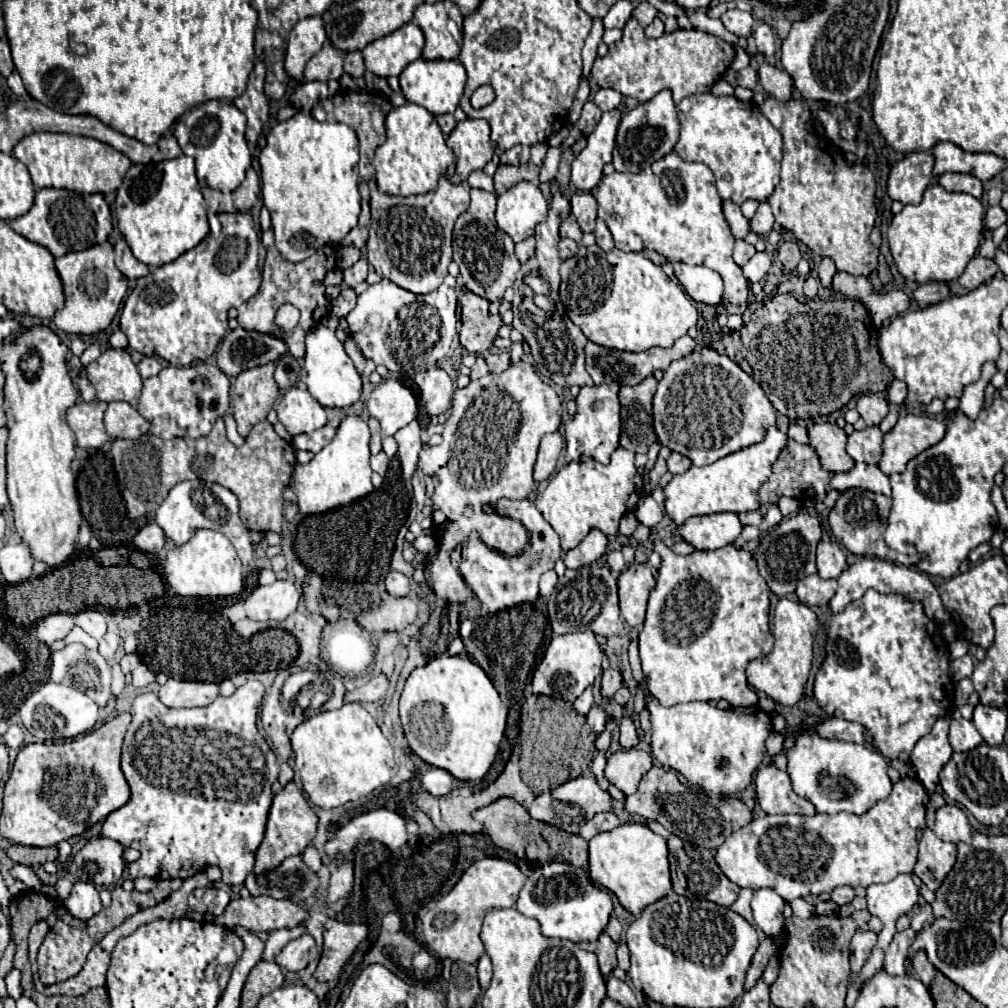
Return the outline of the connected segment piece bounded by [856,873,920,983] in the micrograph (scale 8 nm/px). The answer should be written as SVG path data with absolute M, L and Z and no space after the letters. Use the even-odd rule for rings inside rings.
M898 875L896 879L892 879L892 881L888 881L888 883L880 883L880 885L870 885L868 889L866 889L866 901L868 901L868 911L872 913L872 915L876 915L882 923L884 923L884 929L882 929L882 933L878 935L878 943L876 943L876 949L872 951L872 955L870 955L870 959L866 961L866 965L862 967L862 971L860 971L860 975L858 975L858 981L856 983L862 983L862 981L868 981L874 973L878 973L880 969L882 969L882 963L884 963L884 951L886 951L886 947L890 945L890 941L892 941L892 937L894 937L894 933L896 933L896 919L900 917L900 915L906 915L906 913L910 913L912 909L914 909L914 905L918 903L918 897L920 897L920 893L918 893L918 887L914 885L914 881L912 881L912 877L910 875Z

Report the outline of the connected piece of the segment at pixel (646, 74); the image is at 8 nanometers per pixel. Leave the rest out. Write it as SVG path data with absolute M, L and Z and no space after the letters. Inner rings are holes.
M630 19L624 27L624 37L610 47L610 53L594 61L592 79L598 87L612 87L624 97L634 97L640 103L650 101L662 89L670 89L676 103L694 93L708 93L710 87L724 77L734 59L734 47L724 39L696 29L678 29L660 38L645 36L636 19Z

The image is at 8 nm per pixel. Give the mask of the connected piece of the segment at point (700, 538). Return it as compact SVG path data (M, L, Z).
M714 513L714 515L698 515L694 519L686 519L672 533L682 537L694 549L722 549L740 535L742 525L738 515L734 513Z

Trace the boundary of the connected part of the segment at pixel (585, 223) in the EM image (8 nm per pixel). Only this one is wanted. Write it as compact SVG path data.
M574 193L570 205L572 205L572 215L582 227L582 233L592 233L596 221L596 209L598 209L592 193Z

